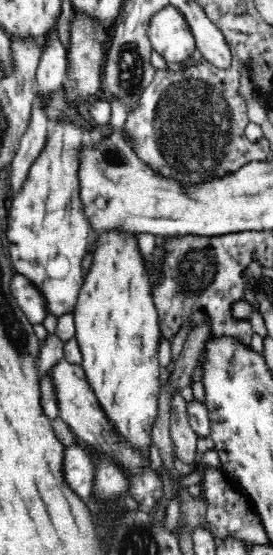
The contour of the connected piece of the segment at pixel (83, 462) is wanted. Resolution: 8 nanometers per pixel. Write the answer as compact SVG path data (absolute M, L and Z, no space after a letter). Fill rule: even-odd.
M76 445L65 448L63 458L63 478L66 485L81 499L88 502L90 488L95 474L94 461L88 451Z

